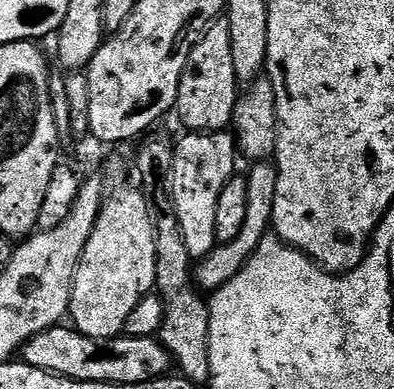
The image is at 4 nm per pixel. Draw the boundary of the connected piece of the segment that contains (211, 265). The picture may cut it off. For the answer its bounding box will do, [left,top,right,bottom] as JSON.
[195,161,278,291]

